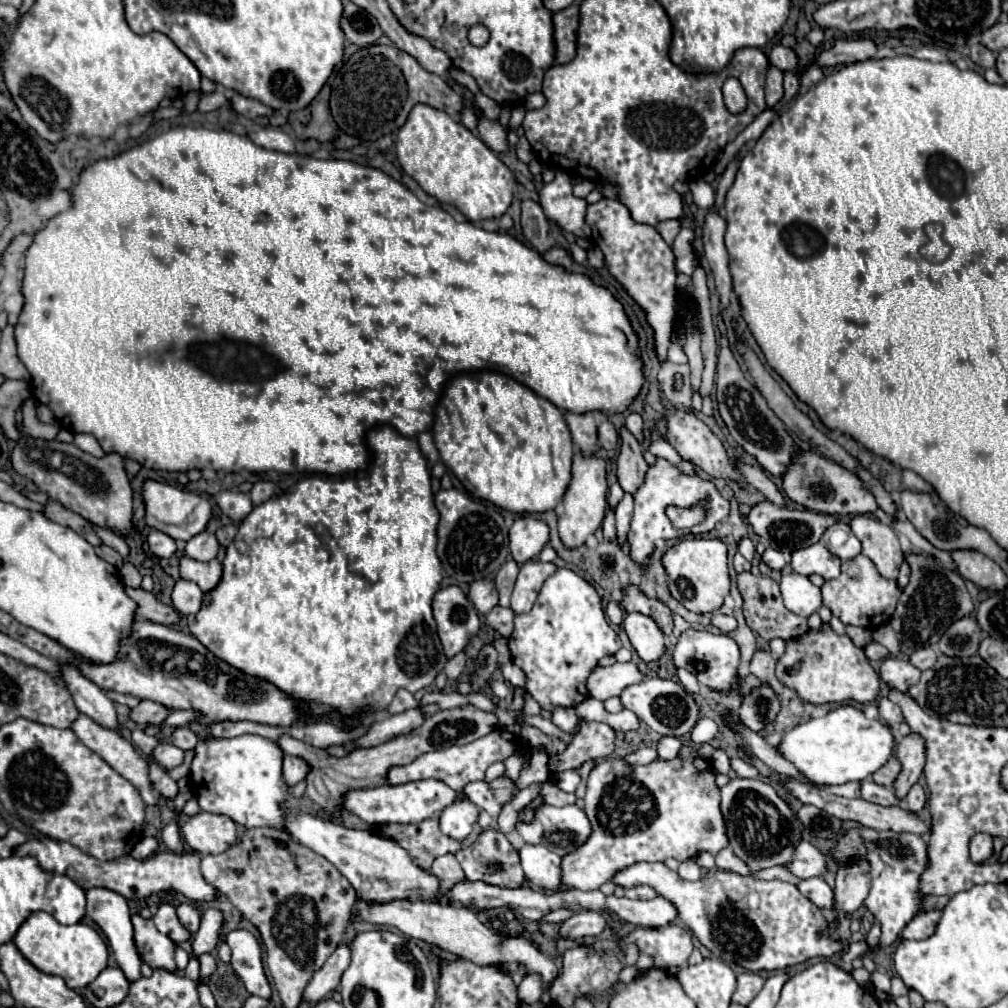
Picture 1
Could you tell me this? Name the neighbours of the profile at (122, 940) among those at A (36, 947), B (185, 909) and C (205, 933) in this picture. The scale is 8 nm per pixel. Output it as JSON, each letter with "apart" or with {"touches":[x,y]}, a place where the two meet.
{"A":{"touches":[107,944]},"B":"apart","C":"apart"}

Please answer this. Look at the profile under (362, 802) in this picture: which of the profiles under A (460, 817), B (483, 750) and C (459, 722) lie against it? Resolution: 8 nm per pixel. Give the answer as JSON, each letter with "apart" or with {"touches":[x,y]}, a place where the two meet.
{"A":{"touches":[449,804]},"B":{"touches":[426,778]},"C":{"touches":[359,788]}}

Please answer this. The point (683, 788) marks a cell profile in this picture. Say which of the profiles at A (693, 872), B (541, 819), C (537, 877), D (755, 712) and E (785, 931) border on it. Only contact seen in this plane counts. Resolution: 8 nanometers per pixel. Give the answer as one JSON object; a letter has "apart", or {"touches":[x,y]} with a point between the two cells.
{"A":{"touches":[687,859]},"B":{"touches":[588,836]},"C":{"touches":[562,874]},"D":"apart","E":{"touches":[633,863]}}

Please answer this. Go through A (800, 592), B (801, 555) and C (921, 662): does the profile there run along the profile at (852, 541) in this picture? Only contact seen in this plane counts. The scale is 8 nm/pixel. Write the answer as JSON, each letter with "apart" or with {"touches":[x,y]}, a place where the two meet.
{"A":"apart","B":{"touches":[830,552]},"C":"apart"}

